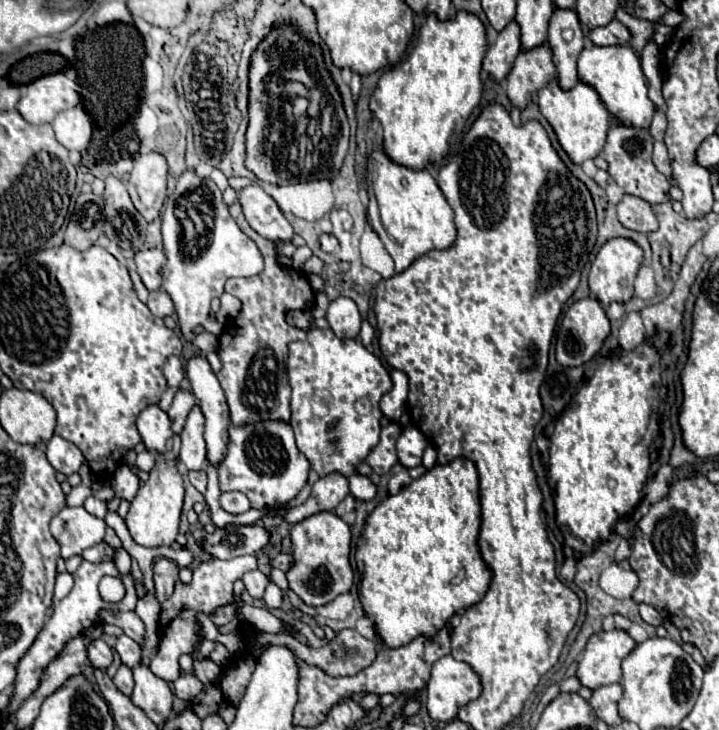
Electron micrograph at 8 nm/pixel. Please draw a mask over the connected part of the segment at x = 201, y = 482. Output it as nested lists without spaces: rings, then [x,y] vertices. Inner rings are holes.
[[[200,470],[200,472],[188,472],[188,478],[192,482],[192,486],[198,490],[198,492],[206,492],[206,472]]]

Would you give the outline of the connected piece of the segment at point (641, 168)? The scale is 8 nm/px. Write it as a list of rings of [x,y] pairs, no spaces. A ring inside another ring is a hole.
[[[616,116],[610,118],[608,140],[602,150],[604,160],[608,162],[608,172],[616,180],[616,184],[632,196],[638,196],[650,204],[660,204],[670,200],[668,190],[670,182],[664,174],[660,174],[652,162],[652,134],[648,128],[630,128],[624,126]]]

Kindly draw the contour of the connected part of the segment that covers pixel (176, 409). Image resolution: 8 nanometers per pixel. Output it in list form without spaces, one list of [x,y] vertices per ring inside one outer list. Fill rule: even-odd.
[[[178,390],[178,392],[176,392],[174,402],[172,402],[170,410],[168,410],[168,416],[170,416],[170,420],[172,420],[172,430],[174,430],[174,432],[178,432],[178,434],[182,432],[184,422],[186,422],[186,416],[188,416],[188,412],[190,412],[194,406],[196,406],[196,398],[194,398],[192,392],[188,392],[188,390]]]

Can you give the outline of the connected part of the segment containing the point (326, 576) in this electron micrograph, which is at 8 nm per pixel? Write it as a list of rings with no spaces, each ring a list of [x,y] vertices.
[[[318,512],[304,522],[298,522],[290,530],[292,534],[292,554],[296,564],[286,572],[290,588],[310,606],[322,606],[332,602],[338,594],[352,588],[352,568],[350,568],[350,526],[334,516],[334,512]]]

